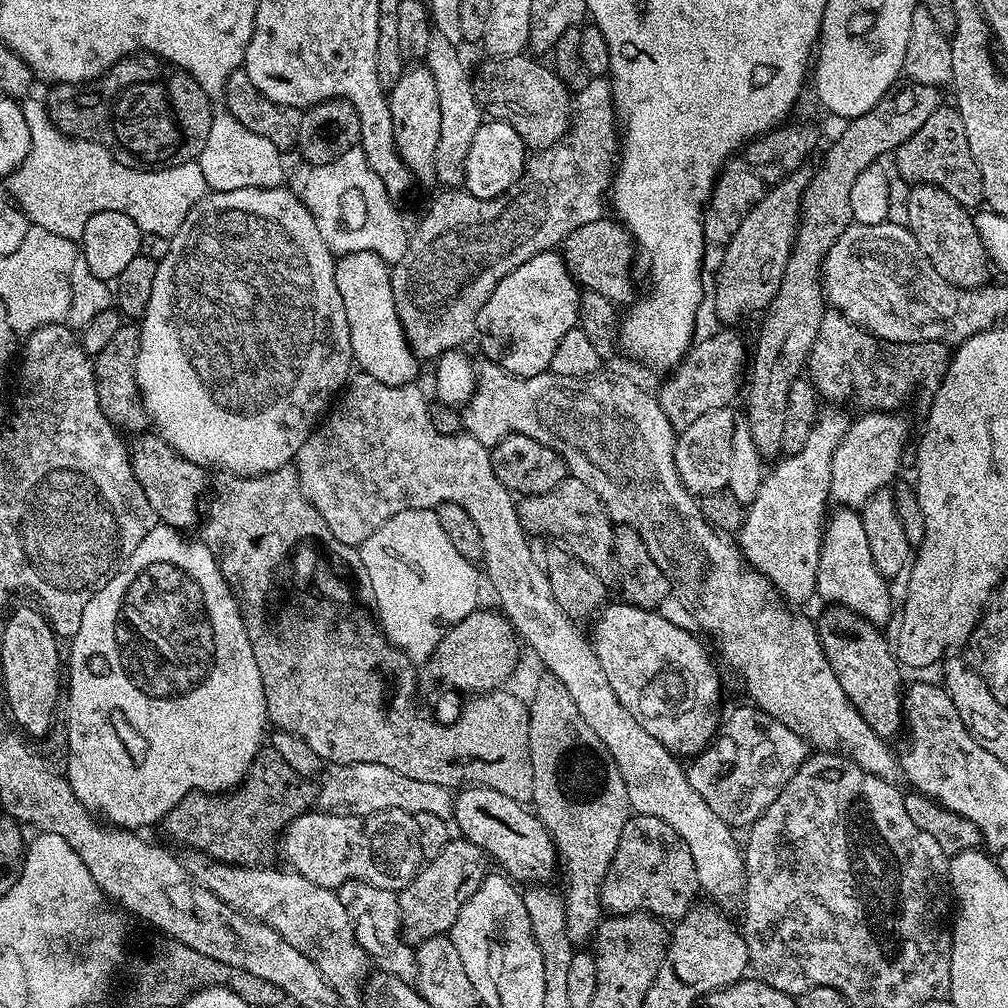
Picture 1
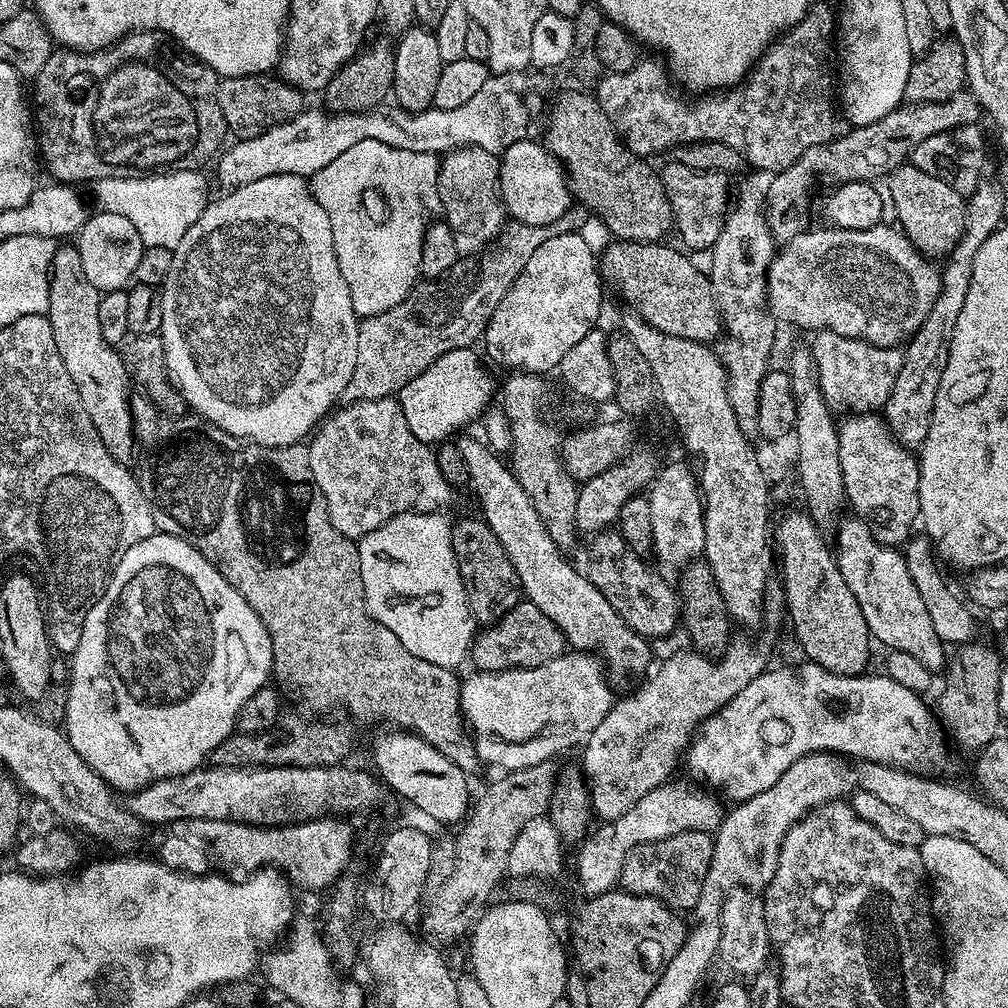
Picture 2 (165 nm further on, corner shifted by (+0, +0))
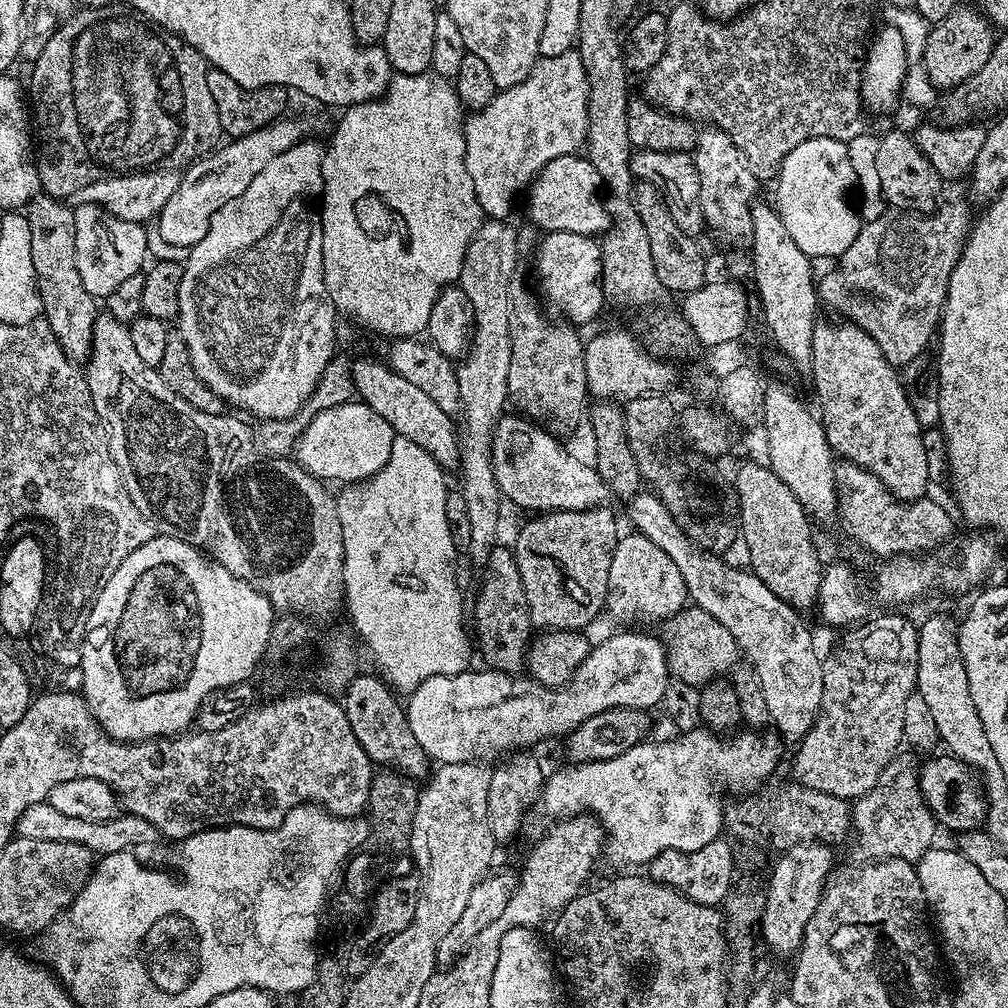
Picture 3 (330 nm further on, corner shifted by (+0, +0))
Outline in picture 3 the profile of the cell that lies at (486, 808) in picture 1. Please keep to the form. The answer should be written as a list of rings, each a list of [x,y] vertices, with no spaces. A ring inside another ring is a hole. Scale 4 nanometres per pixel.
[[[357,674],[345,690],[342,703],[344,713],[350,722],[350,730],[354,730],[354,738],[358,738],[358,746],[366,750],[373,765],[388,766],[393,760],[395,767],[404,775],[413,778],[427,777],[430,772],[428,755],[418,746],[418,738],[410,734],[406,708],[398,701],[397,693],[379,675],[364,676]]]

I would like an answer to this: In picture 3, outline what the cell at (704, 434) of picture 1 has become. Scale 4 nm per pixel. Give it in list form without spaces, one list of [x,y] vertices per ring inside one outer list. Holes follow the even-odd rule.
[[[621,535],[617,539],[614,558],[610,558],[607,611],[612,611],[612,616],[616,620],[657,620],[657,622],[663,622],[685,607],[686,601],[689,599],[688,587],[682,578],[680,567],[674,562],[674,558],[670,558],[670,554],[666,554],[666,550],[656,546],[646,536],[631,535]]]

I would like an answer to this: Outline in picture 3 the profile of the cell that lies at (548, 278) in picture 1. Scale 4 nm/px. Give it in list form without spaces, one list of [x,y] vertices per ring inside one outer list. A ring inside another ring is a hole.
[[[550,232],[543,239],[540,249],[539,244],[535,249],[535,287],[539,295],[549,305],[552,303],[568,324],[581,326],[590,323],[599,314],[600,307],[606,304],[604,288],[600,285],[602,262],[599,243],[593,237],[569,232]]]

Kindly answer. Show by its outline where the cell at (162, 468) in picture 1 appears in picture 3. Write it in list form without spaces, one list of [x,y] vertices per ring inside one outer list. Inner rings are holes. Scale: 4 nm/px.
[[[41,194],[28,201],[26,215],[30,230],[30,259],[34,261],[42,319],[50,326],[58,346],[62,346],[71,360],[87,361],[92,352],[98,300],[88,293],[86,286],[82,286],[82,278],[78,274],[78,262],[74,258],[74,211],[63,199]]]

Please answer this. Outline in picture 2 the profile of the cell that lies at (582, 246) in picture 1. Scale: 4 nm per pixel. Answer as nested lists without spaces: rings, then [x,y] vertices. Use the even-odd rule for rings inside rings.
[[[613,239],[611,243],[598,260],[603,279],[607,283],[609,280],[628,303],[627,307],[654,326],[654,330],[674,338],[701,342],[715,341],[721,335],[720,314],[709,277],[690,262],[688,254],[679,247],[671,248],[668,242],[639,244],[633,240]]]

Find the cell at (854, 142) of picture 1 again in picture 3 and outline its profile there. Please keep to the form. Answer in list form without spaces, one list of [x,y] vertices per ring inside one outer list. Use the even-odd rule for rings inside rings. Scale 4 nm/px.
[[[957,6],[954,10],[950,10],[950,14],[942,18],[942,22],[931,25],[928,29],[922,63],[930,82],[940,90],[952,90],[963,85],[964,81],[978,74],[982,66],[986,66],[997,39],[992,21],[979,7]]]

